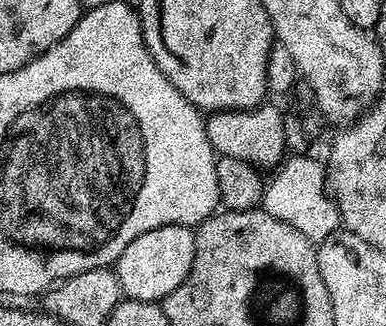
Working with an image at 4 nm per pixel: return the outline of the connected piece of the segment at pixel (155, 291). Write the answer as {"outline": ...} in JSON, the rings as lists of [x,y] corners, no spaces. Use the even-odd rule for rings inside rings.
{"outline":[[[165,225],[141,233],[141,237],[137,237],[125,248],[113,264],[115,276],[119,278],[120,292],[128,299],[140,299],[146,303],[162,301],[185,281],[193,265],[194,252],[195,233],[192,228]]]}

